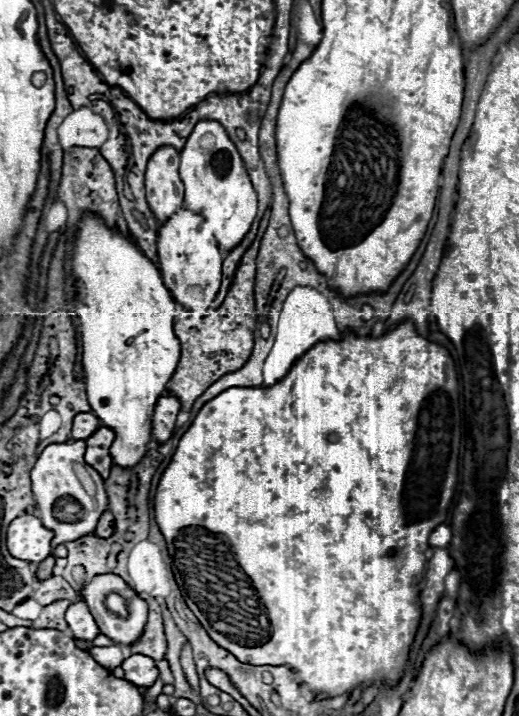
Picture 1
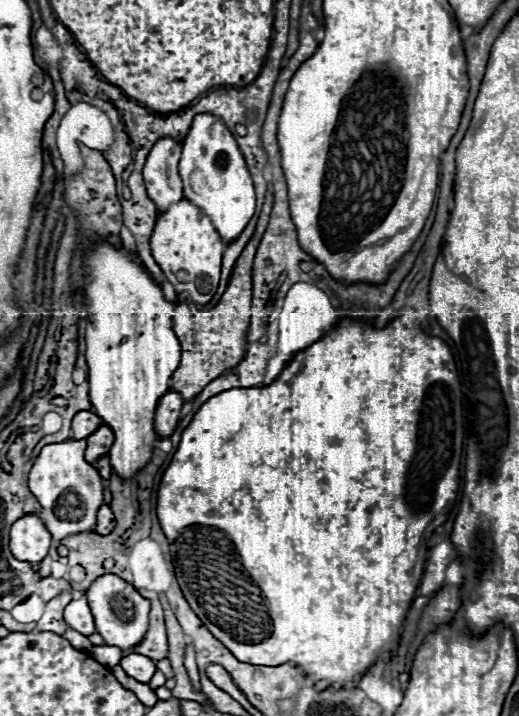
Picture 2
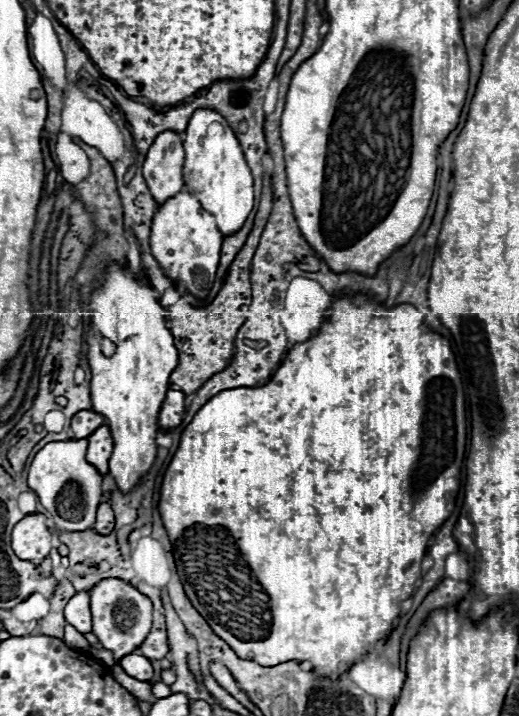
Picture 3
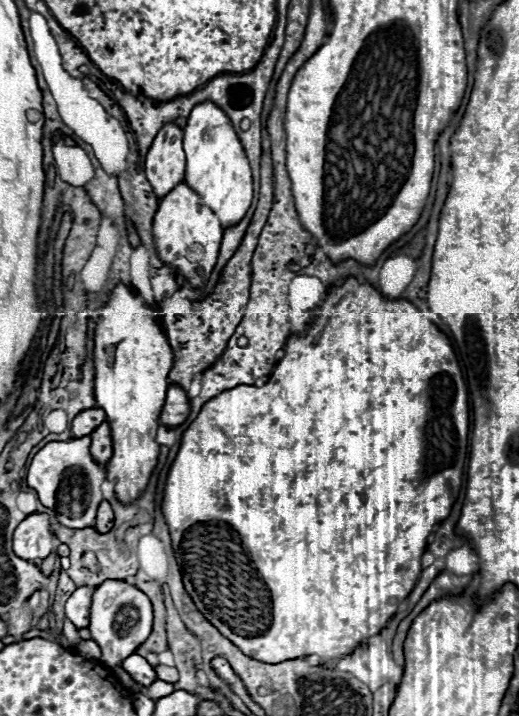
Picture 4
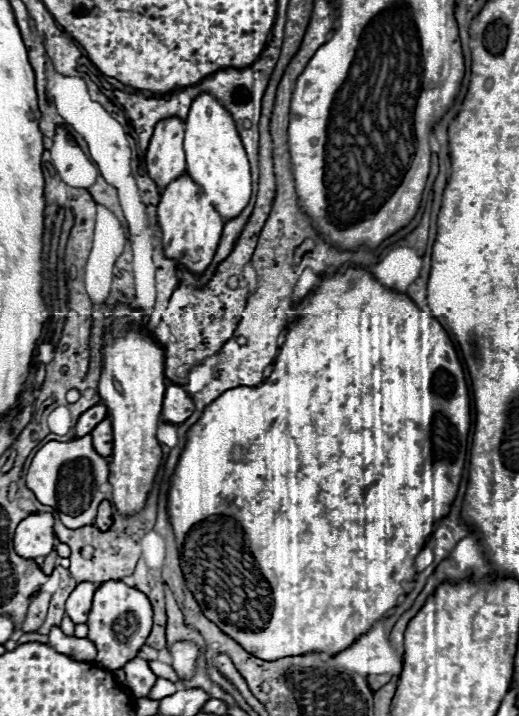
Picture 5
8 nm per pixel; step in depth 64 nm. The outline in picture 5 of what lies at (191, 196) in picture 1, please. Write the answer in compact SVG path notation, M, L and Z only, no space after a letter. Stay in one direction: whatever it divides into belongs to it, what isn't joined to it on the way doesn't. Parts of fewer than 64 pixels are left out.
M202 92L192 100L186 118L184 150L186 150L186 172L212 198L212 204L218 208L222 218L228 220L238 216L248 204L252 192L250 166L230 112L210 92Z

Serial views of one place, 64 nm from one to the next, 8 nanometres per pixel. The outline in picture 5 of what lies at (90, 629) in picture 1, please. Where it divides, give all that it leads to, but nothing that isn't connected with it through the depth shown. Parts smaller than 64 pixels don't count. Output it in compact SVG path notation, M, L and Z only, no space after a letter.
M80 582L66 600L66 614L72 618L74 624L84 624L88 620L88 612L92 606L92 596L96 592L96 584Z

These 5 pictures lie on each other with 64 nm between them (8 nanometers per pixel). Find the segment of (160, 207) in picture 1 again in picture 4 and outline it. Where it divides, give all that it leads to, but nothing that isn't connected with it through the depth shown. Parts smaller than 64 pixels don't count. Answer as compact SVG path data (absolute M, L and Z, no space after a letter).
M166 124L158 130L146 154L146 178L158 198L164 198L178 182L184 180L184 166L182 128L176 124Z

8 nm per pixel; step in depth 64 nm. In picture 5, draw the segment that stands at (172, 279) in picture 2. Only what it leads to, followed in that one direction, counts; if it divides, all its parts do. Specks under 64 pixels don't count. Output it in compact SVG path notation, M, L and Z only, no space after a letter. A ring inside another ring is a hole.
M184 172L176 180L172 180L162 194L162 200L158 204L158 226L162 228L164 254L174 256L178 264L184 264L194 274L202 274L212 262L212 256L220 242L224 220L218 210L202 196L200 186ZM184 256L188 256L192 262L182 262Z

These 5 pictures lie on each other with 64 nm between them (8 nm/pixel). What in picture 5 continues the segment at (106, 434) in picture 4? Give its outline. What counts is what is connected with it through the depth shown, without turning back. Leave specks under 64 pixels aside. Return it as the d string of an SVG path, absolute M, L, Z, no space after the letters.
M104 418L92 432L94 438L94 450L100 456L110 456L112 454L112 424L110 418Z

